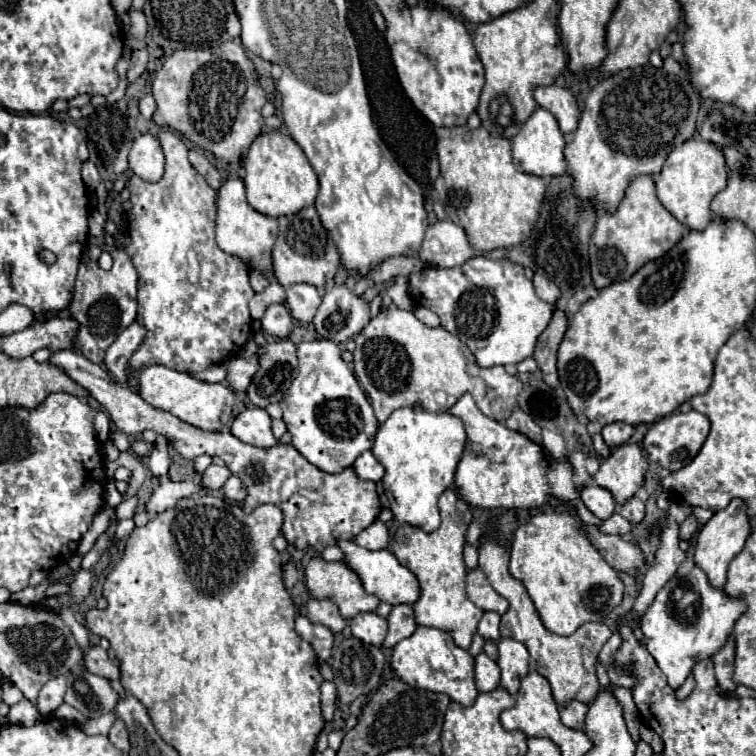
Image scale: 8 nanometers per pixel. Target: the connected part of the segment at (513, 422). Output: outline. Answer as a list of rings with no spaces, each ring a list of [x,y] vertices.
[[[520,408],[514,410],[514,414],[506,420],[506,426],[510,430],[520,430],[520,434],[532,438],[532,442],[540,442],[540,446],[544,446],[542,444],[542,428],[538,424],[534,424],[534,420]]]

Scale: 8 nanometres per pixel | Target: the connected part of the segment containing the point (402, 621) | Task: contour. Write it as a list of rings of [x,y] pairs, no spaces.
[[[398,604],[392,608],[388,616],[388,634],[382,642],[384,648],[392,648],[400,640],[408,638],[416,630],[416,622],[412,616],[412,608],[408,604]]]

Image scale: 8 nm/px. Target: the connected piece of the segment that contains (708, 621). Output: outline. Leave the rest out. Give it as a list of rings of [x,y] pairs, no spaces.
[[[692,568],[688,578],[678,584],[678,576],[672,578],[656,594],[652,606],[642,618],[642,632],[646,638],[646,648],[654,656],[658,668],[664,672],[668,686],[678,690],[684,680],[692,674],[696,662],[712,658],[732,634],[736,618],[744,614],[746,604],[736,598],[728,598],[724,590],[712,588],[706,574],[700,568]]]

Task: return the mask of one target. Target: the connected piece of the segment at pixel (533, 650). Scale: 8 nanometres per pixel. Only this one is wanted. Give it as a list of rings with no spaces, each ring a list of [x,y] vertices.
[[[488,540],[482,544],[480,560],[478,560],[480,570],[488,576],[492,588],[500,596],[504,596],[510,604],[508,612],[502,616],[502,622],[500,622],[500,636],[514,638],[528,648],[530,660],[532,660],[532,670],[536,670],[548,678],[548,682],[552,686],[552,696],[558,706],[568,706],[568,702],[572,702],[572,700],[578,700],[584,704],[592,702],[592,698],[598,694],[598,688],[600,688],[598,678],[596,678],[598,654],[600,654],[604,642],[612,636],[612,630],[600,622],[588,622],[588,624],[580,626],[572,636],[552,634],[548,628],[544,628],[524,584],[510,576],[508,554],[510,554],[510,548],[506,544]]]

